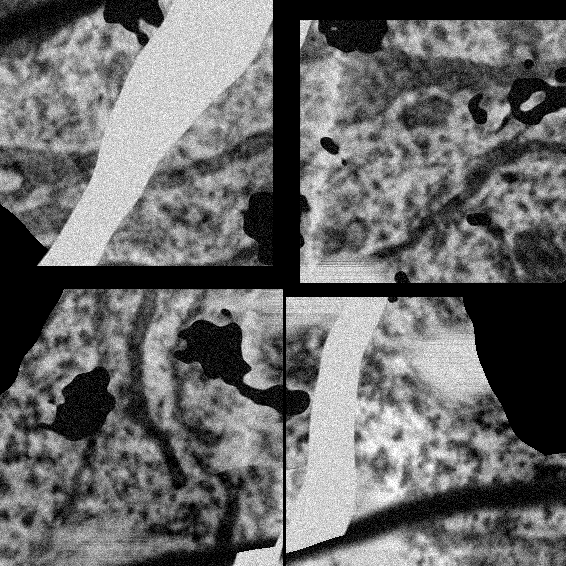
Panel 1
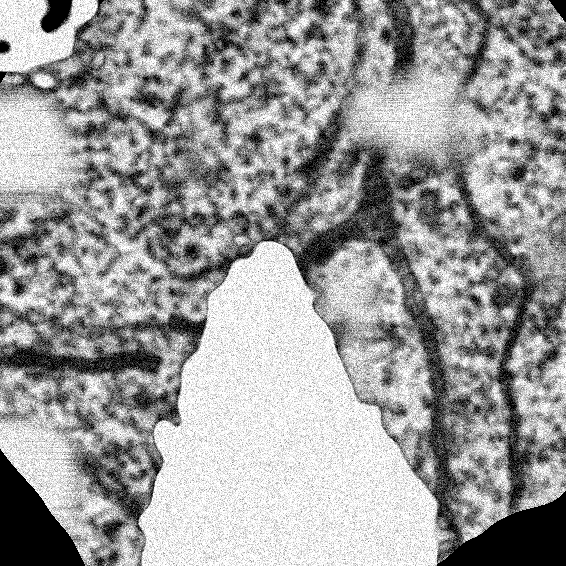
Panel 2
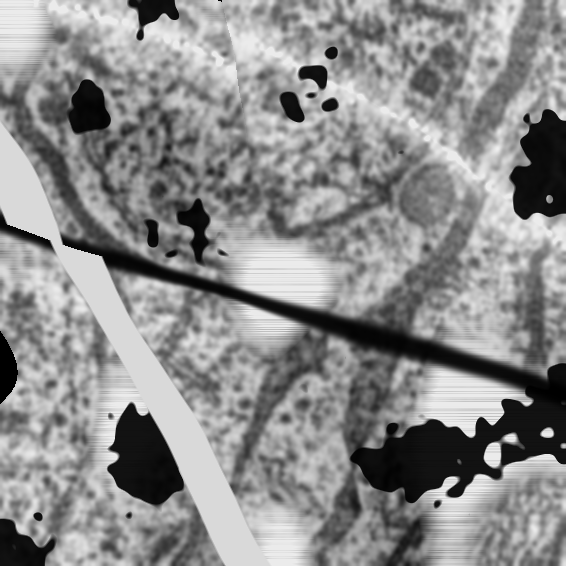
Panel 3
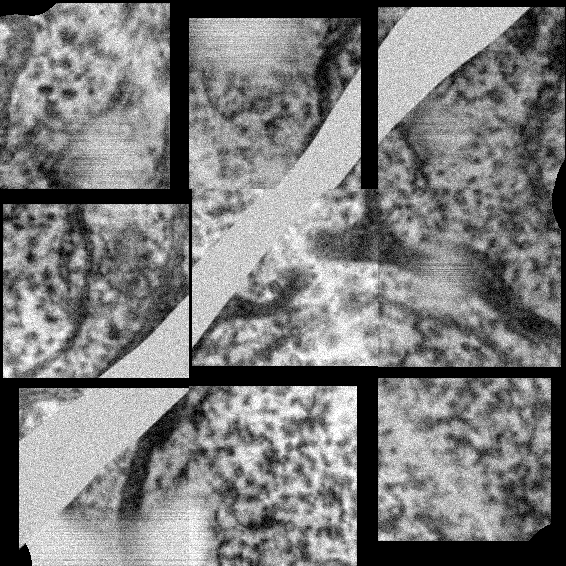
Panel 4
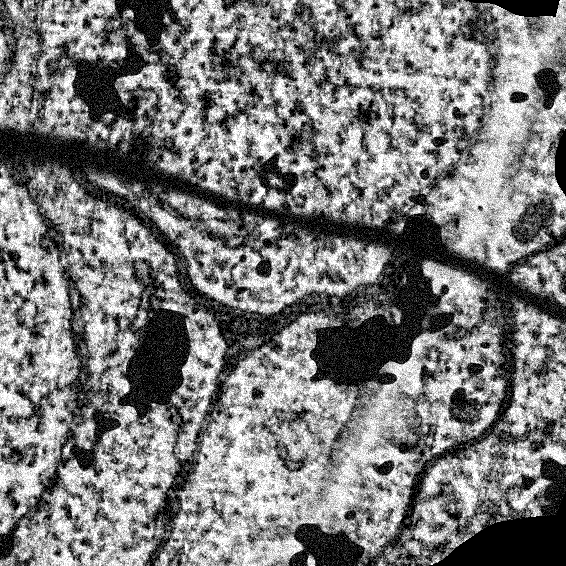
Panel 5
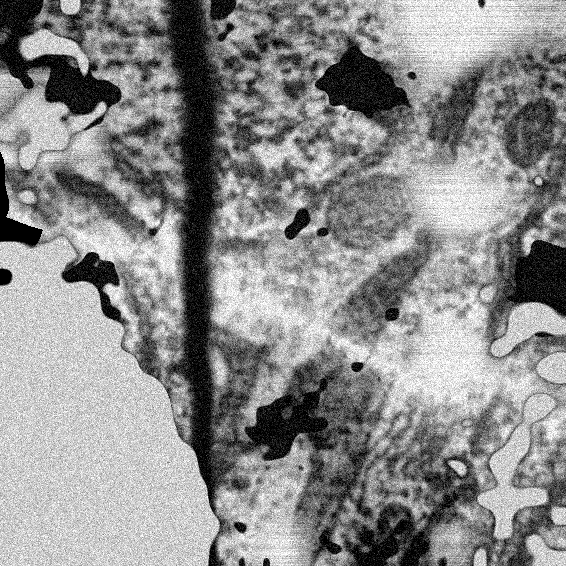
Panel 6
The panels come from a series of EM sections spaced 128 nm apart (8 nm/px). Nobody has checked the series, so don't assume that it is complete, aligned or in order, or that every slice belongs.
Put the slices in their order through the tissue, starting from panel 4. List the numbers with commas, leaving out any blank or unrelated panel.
4, 2, 5, 1, 3, 6

